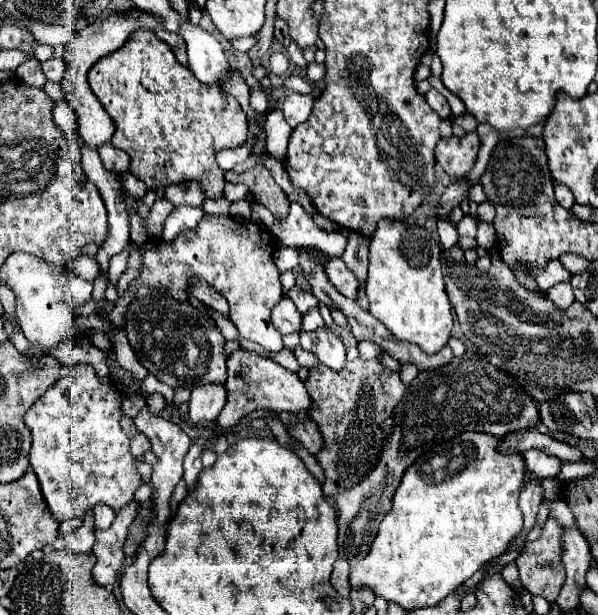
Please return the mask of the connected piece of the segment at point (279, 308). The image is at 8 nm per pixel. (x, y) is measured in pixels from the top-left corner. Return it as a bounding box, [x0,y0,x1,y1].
[272,297,302,335]

